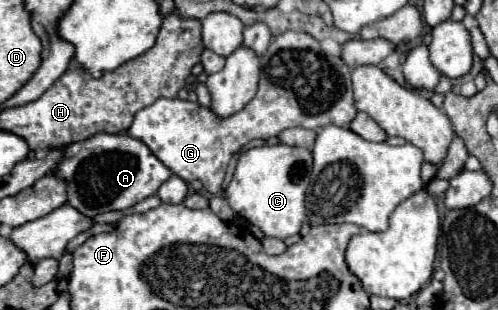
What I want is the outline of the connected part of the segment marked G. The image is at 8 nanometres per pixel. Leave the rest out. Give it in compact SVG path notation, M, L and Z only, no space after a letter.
M287 31L279 35L275 47L269 47L269 51L259 59L259 63L261 63L261 79L259 79L257 95L239 113L227 119L219 119L211 109L201 107L199 103L181 101L181 99L157 99L153 105L141 109L135 115L135 121L127 129L127 133L131 137L141 139L153 151L153 155L181 179L189 183L199 179L207 193L219 193L231 157L249 141L277 137L283 129L289 129L289 127L305 127L313 131L327 125L347 127L357 115L357 109L353 103L349 67L345 65L343 59L325 55L319 43L311 35L295 33L295 31Z

